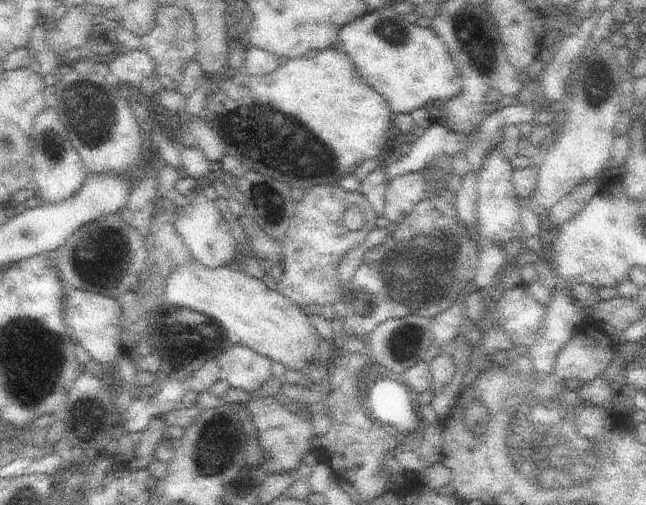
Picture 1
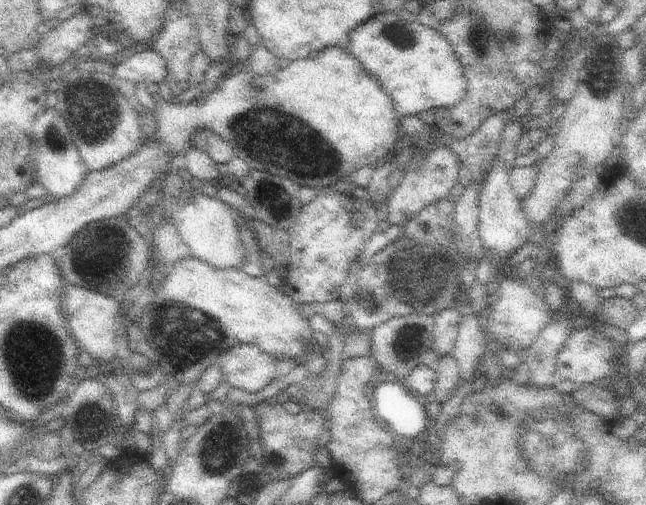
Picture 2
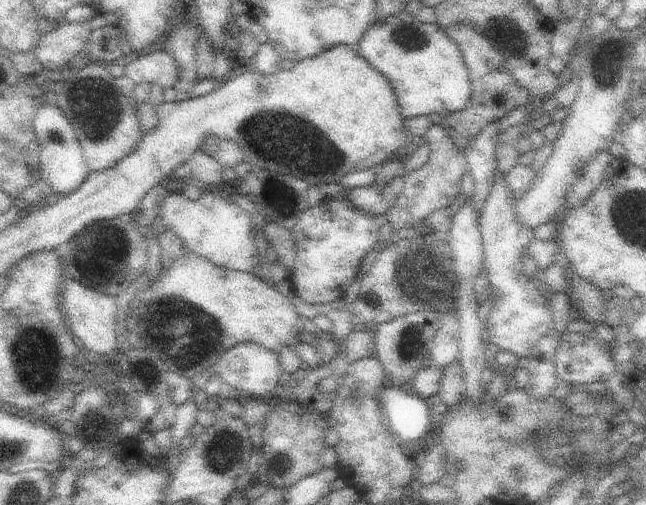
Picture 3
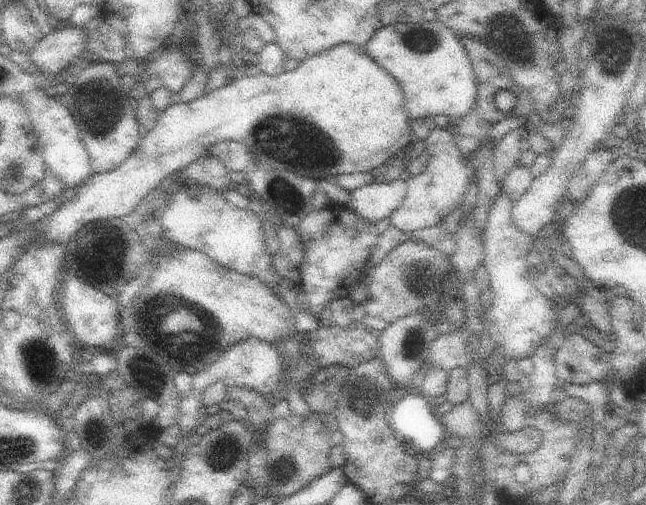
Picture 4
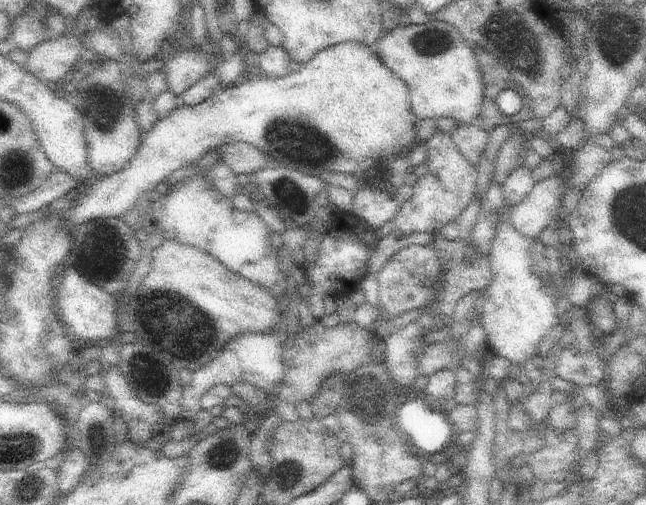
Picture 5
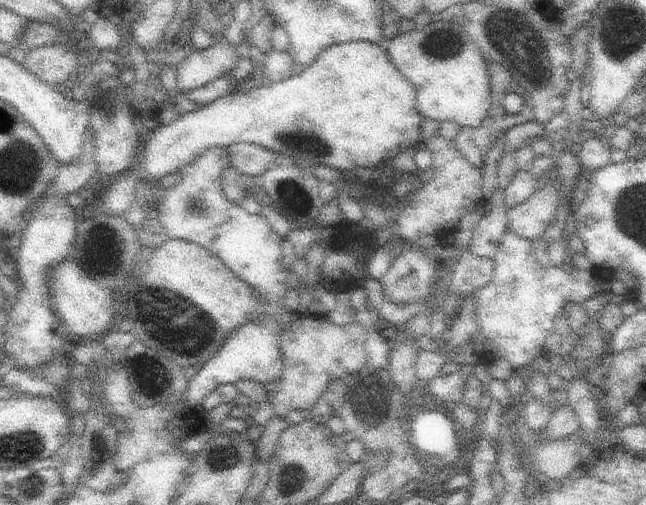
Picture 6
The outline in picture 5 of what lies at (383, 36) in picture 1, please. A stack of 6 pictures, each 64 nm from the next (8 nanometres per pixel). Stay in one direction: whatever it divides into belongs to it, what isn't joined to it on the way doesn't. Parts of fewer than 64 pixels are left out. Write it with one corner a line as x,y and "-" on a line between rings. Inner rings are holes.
431,20
421,26
409,24
409,26
395,26
389,32
383,32
379,40
375,42
373,50
381,58
381,62
407,84
409,90
409,104
417,120
439,120
439,118
451,118
453,122
465,122
471,124
481,110
483,102
483,78
479,70
479,62
473,56
473,44
467,42
453,26

